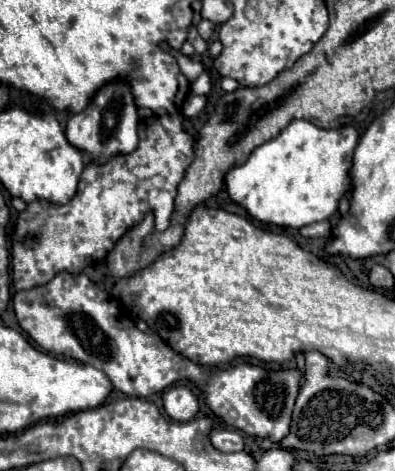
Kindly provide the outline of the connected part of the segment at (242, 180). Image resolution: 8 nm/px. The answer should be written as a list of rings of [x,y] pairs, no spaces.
[[[293,120],[277,138],[259,146],[243,166],[235,166],[225,176],[227,192],[233,202],[243,206],[255,220],[265,224],[275,224],[283,228],[301,228],[319,220],[327,220],[337,212],[339,200],[353,190],[349,170],[351,170],[351,160],[353,160],[353,150],[357,146],[357,140],[359,134],[353,126],[327,130],[307,120]]]

